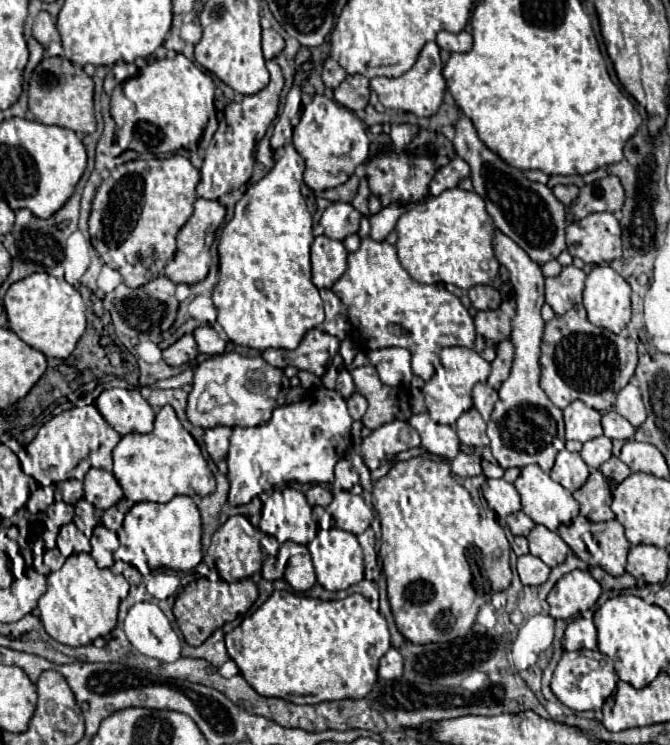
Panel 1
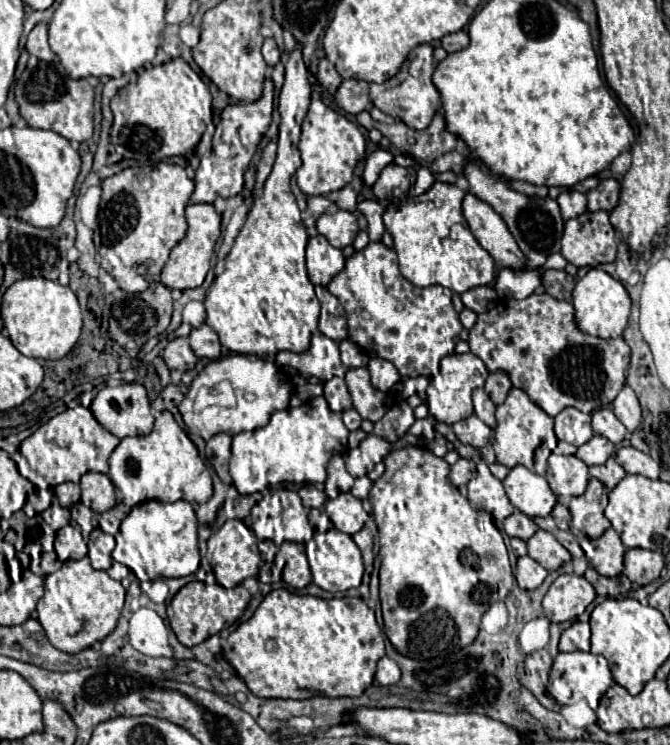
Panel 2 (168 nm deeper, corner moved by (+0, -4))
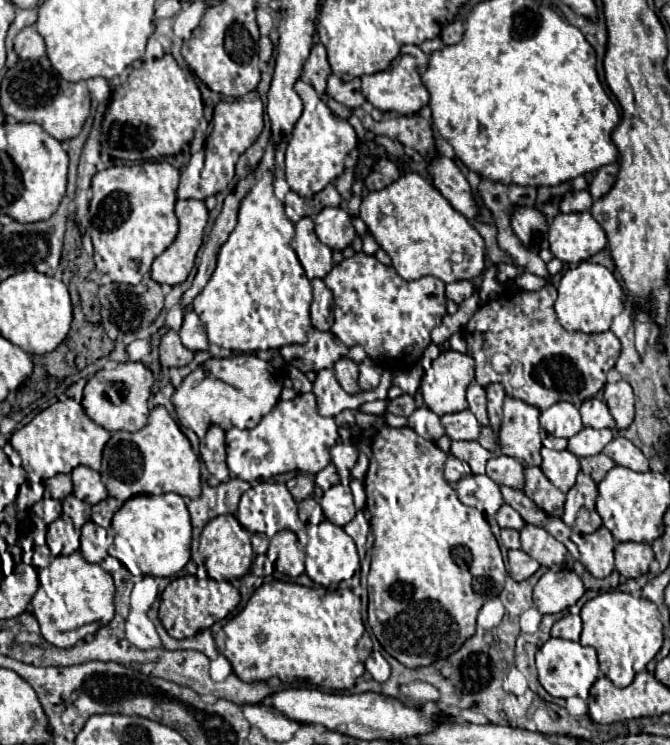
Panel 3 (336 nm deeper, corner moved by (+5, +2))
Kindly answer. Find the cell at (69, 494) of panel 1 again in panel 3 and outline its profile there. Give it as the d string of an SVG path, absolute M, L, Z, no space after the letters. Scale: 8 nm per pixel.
M56 475L44 482L46 490L52 495L52 499L64 499L72 493L72 479L70 475Z

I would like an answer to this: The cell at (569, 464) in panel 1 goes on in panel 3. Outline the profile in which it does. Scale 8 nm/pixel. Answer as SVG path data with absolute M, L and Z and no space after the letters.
M542 447L542 465L540 465L540 469L544 471L544 475L550 479L550 483L554 487L558 487L560 491L566 493L576 483L580 463L578 463L578 457L574 453L570 453L568 449L556 451L556 449Z

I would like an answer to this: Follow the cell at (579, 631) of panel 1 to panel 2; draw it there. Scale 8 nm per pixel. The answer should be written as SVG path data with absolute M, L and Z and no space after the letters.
M575 621L561 633L559 651L589 651L589 637L591 637L589 623Z

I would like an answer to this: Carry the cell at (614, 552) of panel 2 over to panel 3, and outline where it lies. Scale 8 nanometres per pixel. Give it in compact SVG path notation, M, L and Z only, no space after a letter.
M600 527L590 535L574 533L572 541L576 541L576 545L578 545L578 551L582 555L582 559L580 559L582 565L594 577L608 577L614 571L616 541L606 527Z

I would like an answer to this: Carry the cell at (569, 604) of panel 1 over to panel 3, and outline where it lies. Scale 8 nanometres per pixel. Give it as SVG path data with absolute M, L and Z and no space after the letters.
M552 567L534 587L534 605L542 615L560 613L572 607L584 593L584 583L572 569Z

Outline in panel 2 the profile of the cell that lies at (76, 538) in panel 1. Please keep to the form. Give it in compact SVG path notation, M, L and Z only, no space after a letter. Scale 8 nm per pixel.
M70 524L56 533L54 549L59 560L79 560L88 553L86 541L81 532Z

